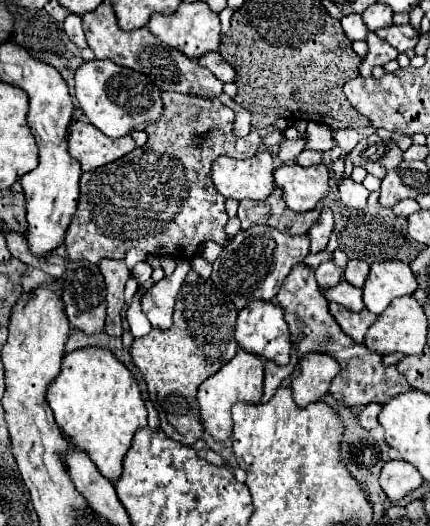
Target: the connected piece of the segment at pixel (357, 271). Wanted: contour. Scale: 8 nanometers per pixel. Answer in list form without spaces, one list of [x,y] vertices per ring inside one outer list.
[[[350,261],[346,265],[346,271],[344,271],[344,279],[354,285],[354,287],[362,287],[366,277],[368,277],[368,271],[370,271],[370,265],[366,261]]]

